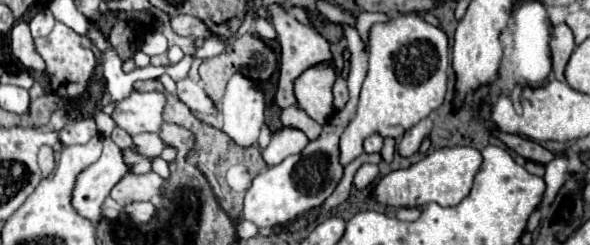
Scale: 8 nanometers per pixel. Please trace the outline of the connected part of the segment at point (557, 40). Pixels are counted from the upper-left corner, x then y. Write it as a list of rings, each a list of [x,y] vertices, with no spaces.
[[[558,25],[552,33],[552,41],[550,41],[550,47],[552,47],[552,65],[554,65],[554,77],[558,81],[564,81],[564,69],[568,65],[568,59],[574,51],[574,37],[572,37],[572,31],[568,25]]]

